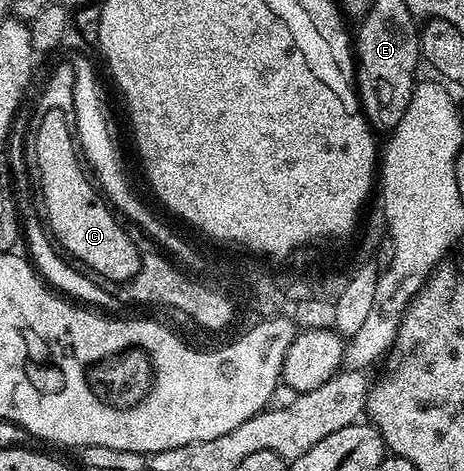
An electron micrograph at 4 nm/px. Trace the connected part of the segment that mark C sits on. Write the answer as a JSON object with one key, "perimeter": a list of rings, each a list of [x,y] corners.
{"perimeter":[[[54,111],[35,125],[35,135],[36,167],[40,170],[40,191],[44,194],[42,215],[51,238],[64,251],[68,250],[65,252],[69,256],[84,261],[90,272],[100,274],[101,280],[109,279],[108,283],[115,285],[132,279],[139,271],[140,248],[135,242],[132,244],[123,225],[115,219],[113,208],[90,178],[74,138],[73,124]]]}

